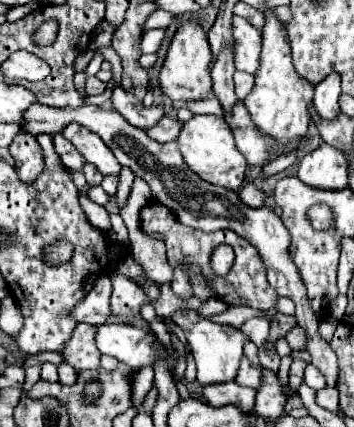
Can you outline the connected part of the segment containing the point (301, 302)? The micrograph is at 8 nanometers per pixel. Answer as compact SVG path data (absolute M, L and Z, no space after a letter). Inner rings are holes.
M109 102L101 104L101 106L79 106L79 108L49 108L43 104L33 104L27 112L25 112L27 120L25 120L25 128L31 134L57 134L61 132L67 124L77 122L81 126L85 126L87 130L99 134L99 138L111 148L111 152L115 154L115 158L119 160L121 166L127 166L133 170L135 176L143 178L151 192L153 198L157 202L161 202L163 206L167 206L181 224L201 230L201 232L217 232L217 230L233 230L235 234L239 234L241 238L247 238L261 254L261 260L267 268L267 278L271 288L279 294L279 296L287 296L295 302L297 312L297 324L305 330L307 336L307 352L313 358L313 366L325 376L327 386L337 386L337 356L331 350L331 346L317 334L319 330L319 320L315 316L315 312L311 312L311 304L307 300L307 290L303 288L303 280L299 276L299 270L295 268L291 256L289 256L289 232L283 226L283 222L275 216L275 212L271 212L269 208L249 208L245 206L239 196L235 192L227 192L225 188L207 184L203 180L199 180L199 176L195 176L195 172L191 172L191 168L187 168L177 142L167 142L161 144L157 140L151 140L147 136L145 130L131 126Z

